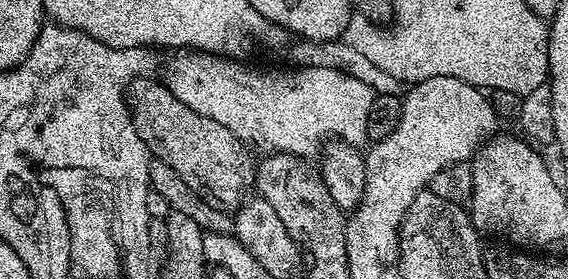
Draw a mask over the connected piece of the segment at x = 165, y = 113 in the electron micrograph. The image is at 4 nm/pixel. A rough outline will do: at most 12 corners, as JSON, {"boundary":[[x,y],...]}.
{"boundary":[[131,81],[148,153],[209,206],[234,213],[256,165],[233,130],[166,83]]}

